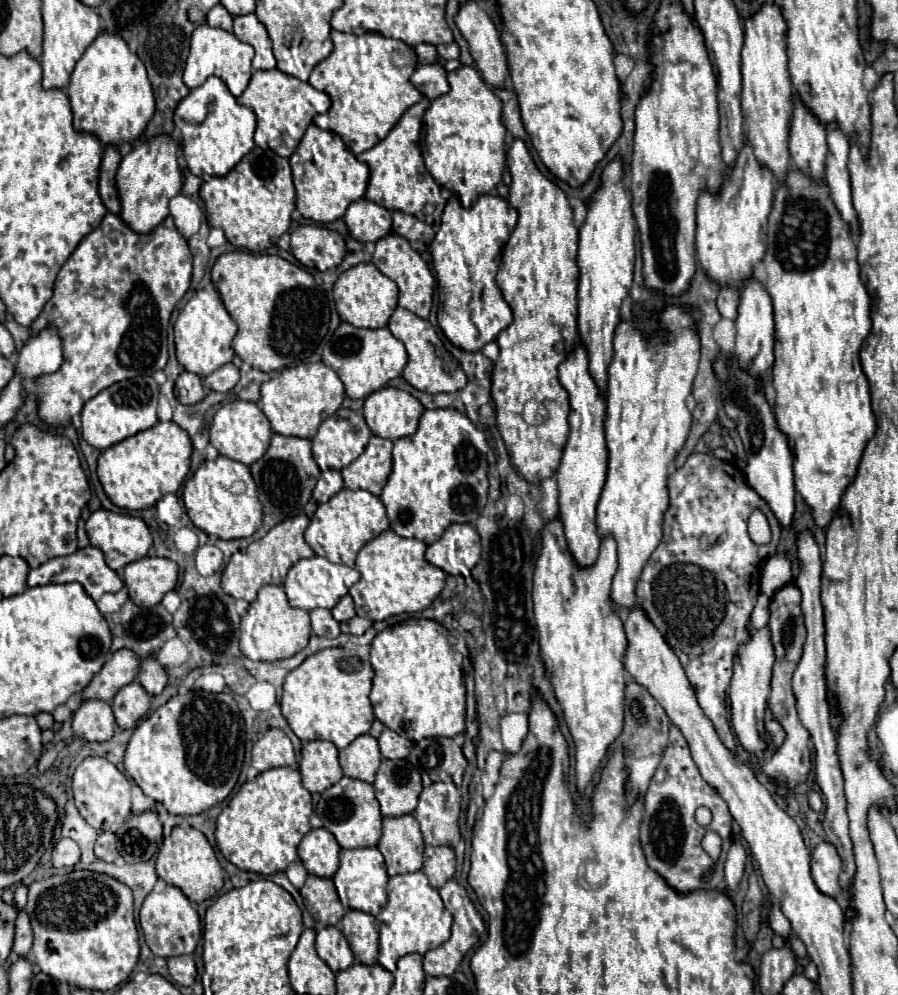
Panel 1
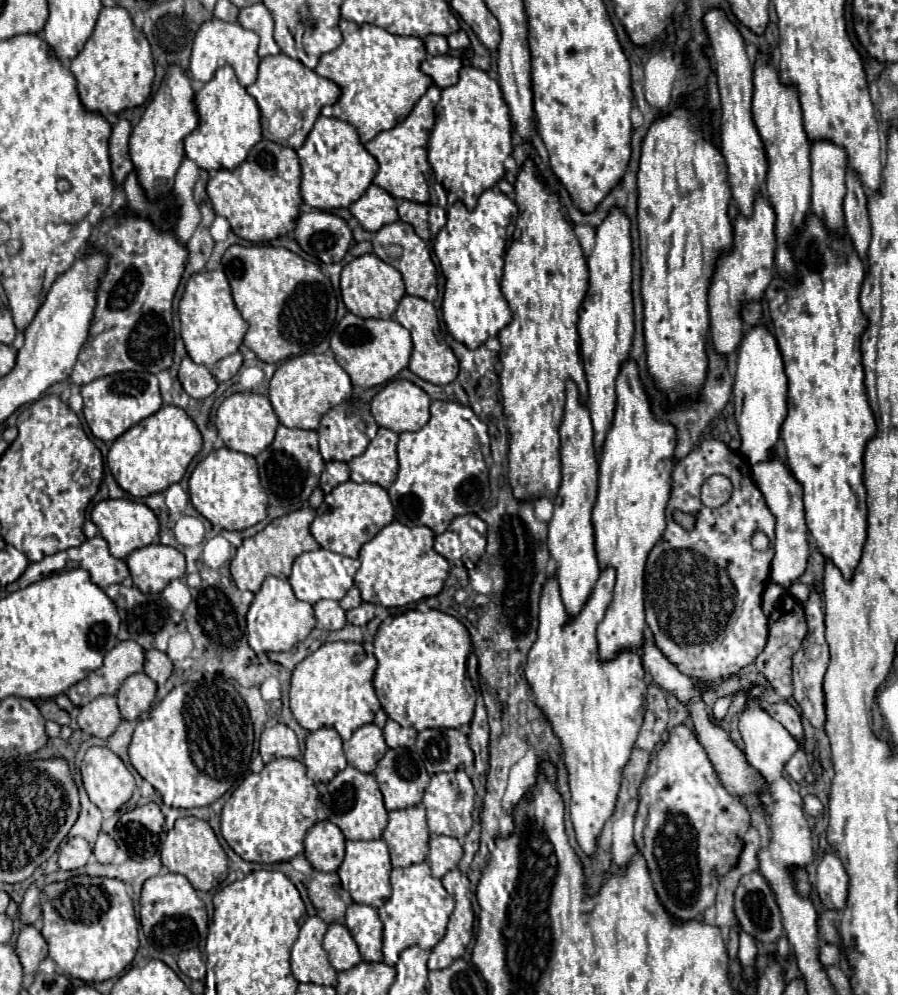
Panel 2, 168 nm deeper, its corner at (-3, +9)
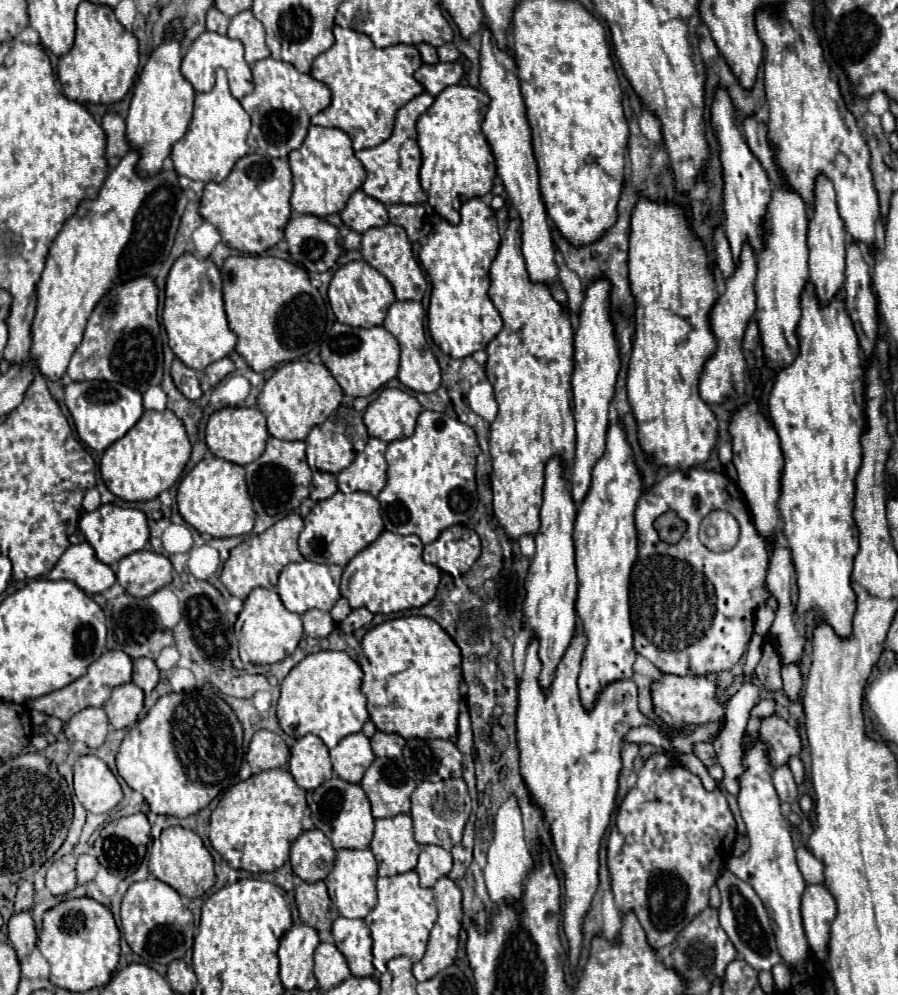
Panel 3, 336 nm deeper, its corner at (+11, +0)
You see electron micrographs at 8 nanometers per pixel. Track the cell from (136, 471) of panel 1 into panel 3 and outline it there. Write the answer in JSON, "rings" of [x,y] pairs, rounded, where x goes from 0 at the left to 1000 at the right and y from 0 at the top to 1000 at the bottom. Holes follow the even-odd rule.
{"rings":[[[164,412],[137,440],[126,444],[117,452],[110,472],[121,494],[133,498],[135,503],[170,503],[177,498],[177,494],[188,492],[197,484],[210,458],[213,444],[206,436],[206,428],[202,426],[202,422],[190,412]]]}

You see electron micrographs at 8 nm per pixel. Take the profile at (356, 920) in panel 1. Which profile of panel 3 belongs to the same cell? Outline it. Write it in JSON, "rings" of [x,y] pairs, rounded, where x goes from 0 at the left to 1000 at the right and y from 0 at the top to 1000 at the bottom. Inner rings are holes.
{"rings":[[[378,921],[371,927],[369,939],[373,943],[373,951],[384,961],[391,977],[395,981],[413,981],[415,967],[413,967],[413,937],[404,925],[389,925]]]}

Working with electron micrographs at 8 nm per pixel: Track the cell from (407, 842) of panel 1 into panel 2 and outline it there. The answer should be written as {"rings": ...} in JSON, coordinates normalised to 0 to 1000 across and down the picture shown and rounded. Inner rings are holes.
{"rings":[[[467,807],[462,811],[433,815],[433,829],[427,835],[427,845],[433,851],[438,871],[455,871],[460,867],[469,867],[478,857],[478,831],[473,823],[473,811]]]}

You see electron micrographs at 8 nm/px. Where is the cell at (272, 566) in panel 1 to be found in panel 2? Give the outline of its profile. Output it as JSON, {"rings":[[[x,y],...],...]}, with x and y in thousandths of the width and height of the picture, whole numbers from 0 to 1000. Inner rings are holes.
{"rings":[[[337,510],[317,520],[304,522],[291,536],[273,542],[257,564],[257,580],[259,580],[262,588],[268,594],[286,596],[297,578],[320,582],[324,578],[324,568],[331,558],[355,552],[355,546],[349,542],[346,534],[344,534],[349,522],[351,522],[351,514],[346,510]]]}

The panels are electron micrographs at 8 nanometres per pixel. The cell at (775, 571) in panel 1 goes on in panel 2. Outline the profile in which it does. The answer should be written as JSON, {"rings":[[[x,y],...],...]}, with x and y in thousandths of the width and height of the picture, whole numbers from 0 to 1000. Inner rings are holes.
{"rings":[[[856,461],[854,465],[839,467],[839,481],[843,489],[847,491],[854,510],[865,522],[865,542],[863,542],[863,560],[859,566],[859,584],[879,592],[894,576],[899,570],[901,562],[901,544],[899,544],[899,528],[896,528],[896,518],[894,518],[894,491],[885,481],[881,481],[881,473],[865,461]]]}

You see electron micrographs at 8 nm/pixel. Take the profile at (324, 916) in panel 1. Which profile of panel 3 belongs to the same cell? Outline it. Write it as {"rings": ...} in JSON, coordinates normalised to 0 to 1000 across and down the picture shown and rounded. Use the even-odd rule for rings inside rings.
{"rings":[[[335,886],[329,894],[329,903],[335,925],[340,929],[353,933],[353,937],[369,935],[369,929],[378,921],[378,917],[364,898],[362,886]]]}

